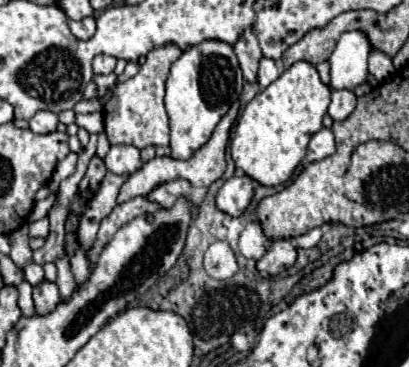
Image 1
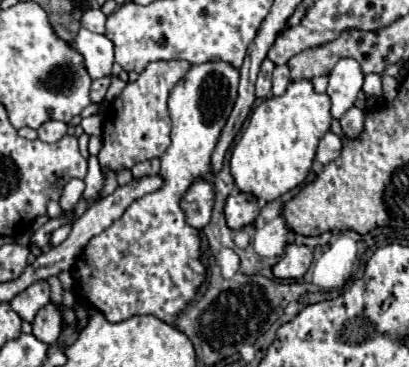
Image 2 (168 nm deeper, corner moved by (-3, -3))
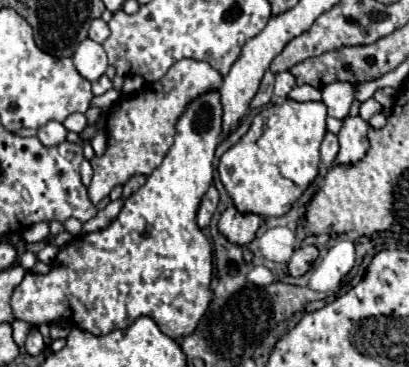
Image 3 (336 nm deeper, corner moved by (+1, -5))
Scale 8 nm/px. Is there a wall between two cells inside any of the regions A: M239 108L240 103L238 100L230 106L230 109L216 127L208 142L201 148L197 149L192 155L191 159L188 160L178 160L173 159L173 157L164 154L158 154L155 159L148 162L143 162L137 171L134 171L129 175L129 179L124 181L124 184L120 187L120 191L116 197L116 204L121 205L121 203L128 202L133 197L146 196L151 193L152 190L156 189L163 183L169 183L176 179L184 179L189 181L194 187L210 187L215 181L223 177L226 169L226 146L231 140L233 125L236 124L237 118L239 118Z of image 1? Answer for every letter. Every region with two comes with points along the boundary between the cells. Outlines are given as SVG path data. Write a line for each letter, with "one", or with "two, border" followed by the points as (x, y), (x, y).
A: one

